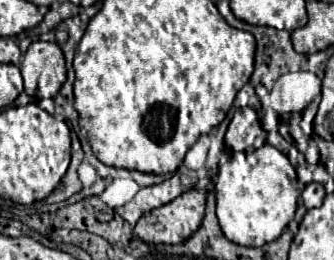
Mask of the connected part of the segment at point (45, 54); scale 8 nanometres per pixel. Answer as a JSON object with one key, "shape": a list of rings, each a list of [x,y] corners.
{"shape":[[[49,41],[31,43],[19,69],[25,81],[25,93],[35,101],[55,97],[67,73],[61,47]]]}

